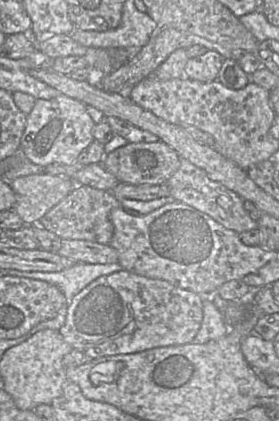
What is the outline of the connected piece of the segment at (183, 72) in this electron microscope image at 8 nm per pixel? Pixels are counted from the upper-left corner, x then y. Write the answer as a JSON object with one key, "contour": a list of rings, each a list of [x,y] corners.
{"contour":[[[196,47],[177,48],[166,54],[155,75],[173,79],[196,77],[200,55],[201,51]]]}

